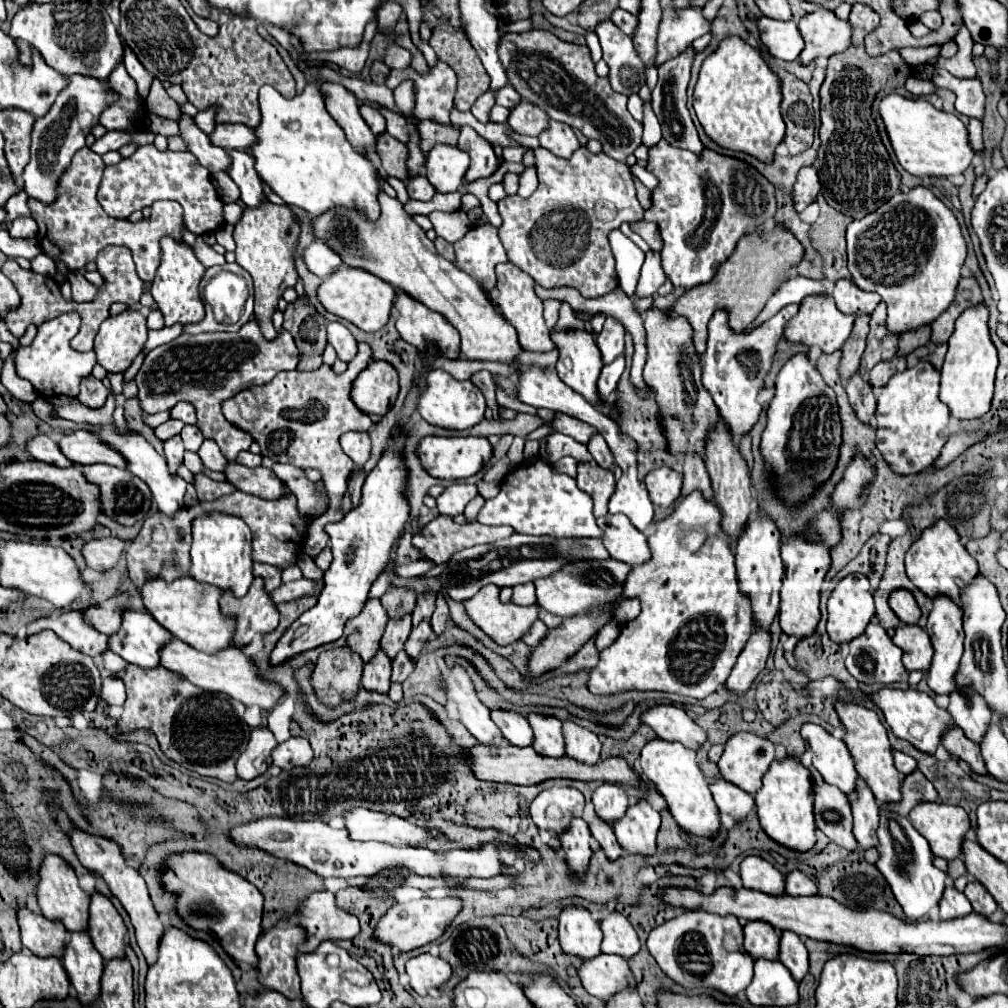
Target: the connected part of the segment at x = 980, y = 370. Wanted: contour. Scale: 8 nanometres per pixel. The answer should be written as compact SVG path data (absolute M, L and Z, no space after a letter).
M977 303L959 315L955 321L955 331L949 337L949 351L941 367L939 399L949 407L955 419L977 419L989 411L989 399L993 397L993 379L997 371L997 349L991 341L987 319L987 305Z

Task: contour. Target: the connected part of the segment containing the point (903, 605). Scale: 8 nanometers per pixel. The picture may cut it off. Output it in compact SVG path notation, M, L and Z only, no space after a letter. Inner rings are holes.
M897 589L889 595L889 607L893 613L903 621L903 623L917 623L921 617L921 609L913 597L911 591L907 589Z

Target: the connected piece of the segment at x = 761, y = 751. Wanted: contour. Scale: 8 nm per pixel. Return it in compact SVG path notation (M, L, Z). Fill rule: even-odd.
M739 731L725 743L719 767L725 779L747 793L755 793L761 787L761 777L765 775L773 759L775 745L769 739Z

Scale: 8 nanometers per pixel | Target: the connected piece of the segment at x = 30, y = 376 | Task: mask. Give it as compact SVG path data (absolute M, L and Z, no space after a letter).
M65 313L61 317L49 319L37 329L37 335L29 347L19 347L17 351L13 351L17 375L25 377L47 399L57 395L77 395L79 379L89 375L97 363L97 357L93 351L81 353L69 345L73 335L77 335L79 331L79 323L81 323L81 317L77 313Z

